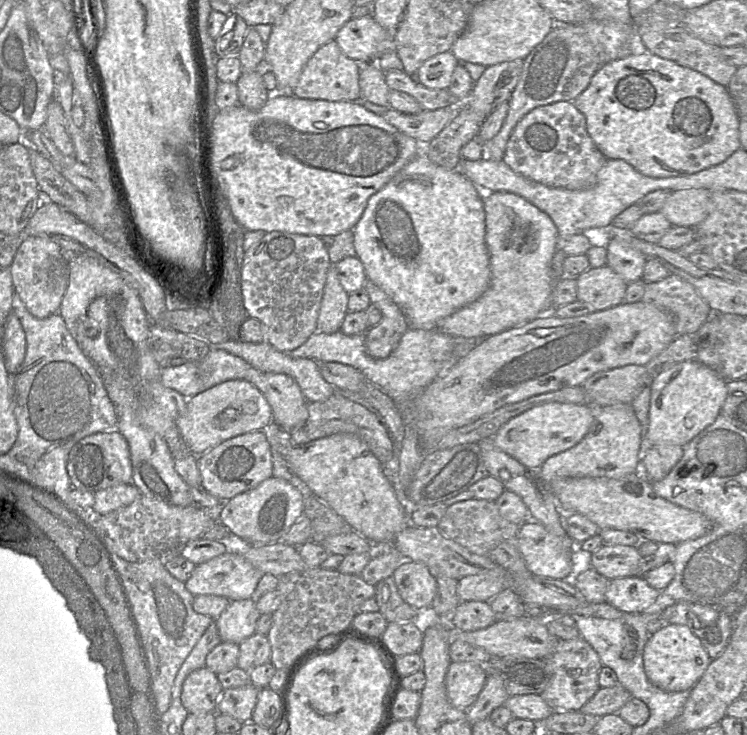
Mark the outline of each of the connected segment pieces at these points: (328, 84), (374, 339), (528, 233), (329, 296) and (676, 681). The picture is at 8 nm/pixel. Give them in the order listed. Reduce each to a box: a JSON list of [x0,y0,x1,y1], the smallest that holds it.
[[291,40,361,101],[364,279,409,359],[438,192,559,338],[315,263,348,334],[643,623,710,692]]

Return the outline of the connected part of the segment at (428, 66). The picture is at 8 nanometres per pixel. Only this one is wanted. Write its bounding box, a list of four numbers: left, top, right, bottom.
[414,51,459,89]

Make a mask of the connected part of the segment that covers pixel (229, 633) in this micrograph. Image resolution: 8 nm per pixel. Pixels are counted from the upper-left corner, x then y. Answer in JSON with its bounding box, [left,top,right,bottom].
[214,598,260,644]

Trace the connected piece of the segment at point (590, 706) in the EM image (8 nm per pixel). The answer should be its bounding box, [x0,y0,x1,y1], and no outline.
[579,684,631,717]

